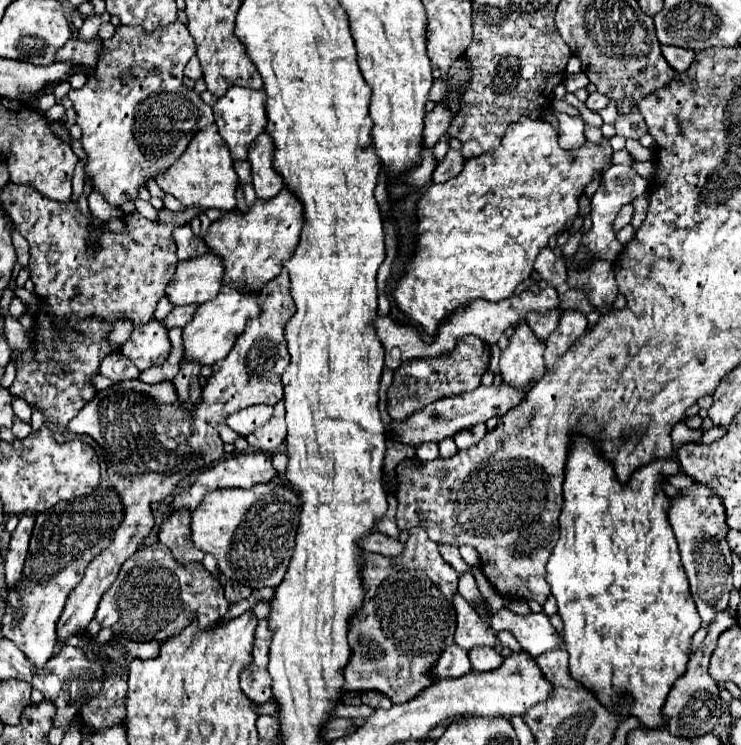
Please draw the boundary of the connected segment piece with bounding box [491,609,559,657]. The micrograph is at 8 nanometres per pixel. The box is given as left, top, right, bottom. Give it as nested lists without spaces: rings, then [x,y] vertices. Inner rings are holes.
[[[499,609],[493,613],[491,627],[495,631],[509,631],[519,641],[519,645],[533,657],[559,647],[559,635],[551,627],[545,613],[517,615],[509,609]]]

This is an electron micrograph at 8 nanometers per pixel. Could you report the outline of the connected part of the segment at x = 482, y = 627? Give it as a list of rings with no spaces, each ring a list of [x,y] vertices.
[[[457,593],[455,595],[455,609],[457,609],[457,631],[455,631],[455,643],[463,649],[473,649],[481,645],[495,647],[499,643],[497,633],[489,629],[483,619],[471,609],[471,605]]]

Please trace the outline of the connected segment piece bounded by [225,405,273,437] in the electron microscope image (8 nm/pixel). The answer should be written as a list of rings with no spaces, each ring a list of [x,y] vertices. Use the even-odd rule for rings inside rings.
[[[255,405],[255,407],[247,407],[247,409],[239,411],[239,413],[233,413],[231,417],[227,417],[225,423],[227,423],[235,433],[247,437],[249,433],[253,433],[255,429],[259,429],[261,425],[265,425],[267,419],[271,417],[271,413],[273,413],[273,407]]]

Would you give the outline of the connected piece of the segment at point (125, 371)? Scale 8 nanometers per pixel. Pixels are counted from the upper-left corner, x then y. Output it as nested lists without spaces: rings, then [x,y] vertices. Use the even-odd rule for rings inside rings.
[[[121,353],[109,355],[101,363],[101,373],[113,381],[123,381],[123,379],[133,379],[139,377],[139,369]]]

